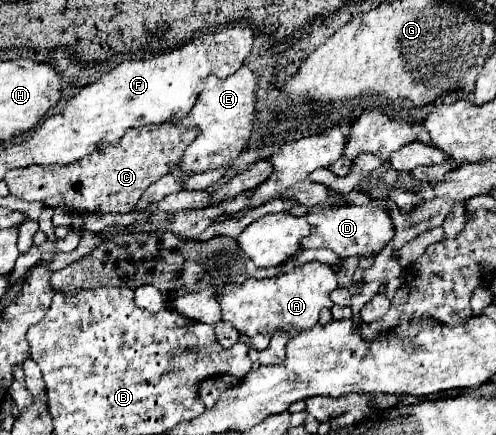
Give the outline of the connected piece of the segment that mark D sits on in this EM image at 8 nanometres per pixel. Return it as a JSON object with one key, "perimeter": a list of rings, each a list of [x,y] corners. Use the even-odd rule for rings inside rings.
{"perimeter":[[[326,206],[314,208],[314,212],[310,212],[306,218],[314,232],[312,236],[304,238],[302,248],[330,248],[340,258],[376,256],[394,236],[394,224],[388,208],[384,206]]]}

